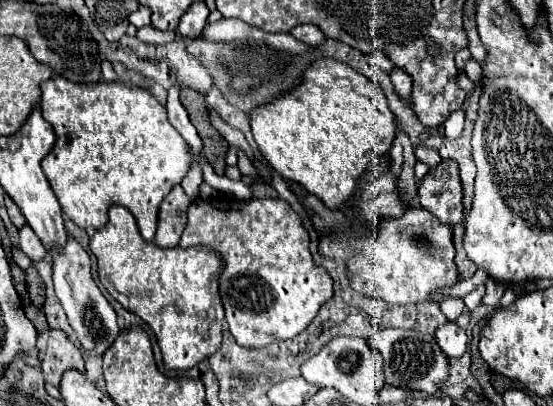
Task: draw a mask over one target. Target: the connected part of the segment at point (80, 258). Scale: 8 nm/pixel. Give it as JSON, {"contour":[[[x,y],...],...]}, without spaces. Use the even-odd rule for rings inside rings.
{"contour":[[[70,238],[64,250],[58,252],[58,256],[52,256],[52,264],[54,264],[54,290],[68,316],[68,324],[74,328],[84,350],[94,350],[96,354],[102,356],[120,334],[120,328],[116,322],[114,308],[92,280],[88,254],[74,238]]]}

